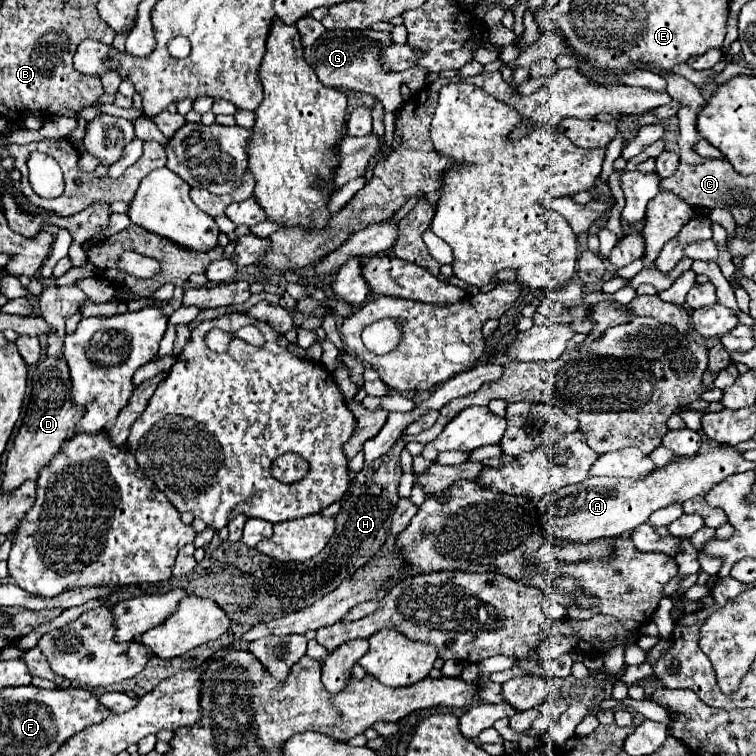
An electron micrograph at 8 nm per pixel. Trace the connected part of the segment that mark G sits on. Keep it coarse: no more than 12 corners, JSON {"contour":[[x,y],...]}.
{"contour":[[326,31],[304,49],[328,87],[368,93],[394,113],[421,66],[386,71],[390,31]]}

